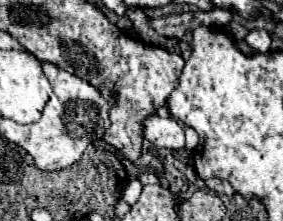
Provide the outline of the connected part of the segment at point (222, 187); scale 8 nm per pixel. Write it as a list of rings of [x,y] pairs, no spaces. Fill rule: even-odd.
[[[208,178],[206,180],[206,186],[216,192],[216,194],[226,194],[226,196],[232,196],[234,194],[234,188],[230,186],[228,180],[220,180],[220,178]]]

